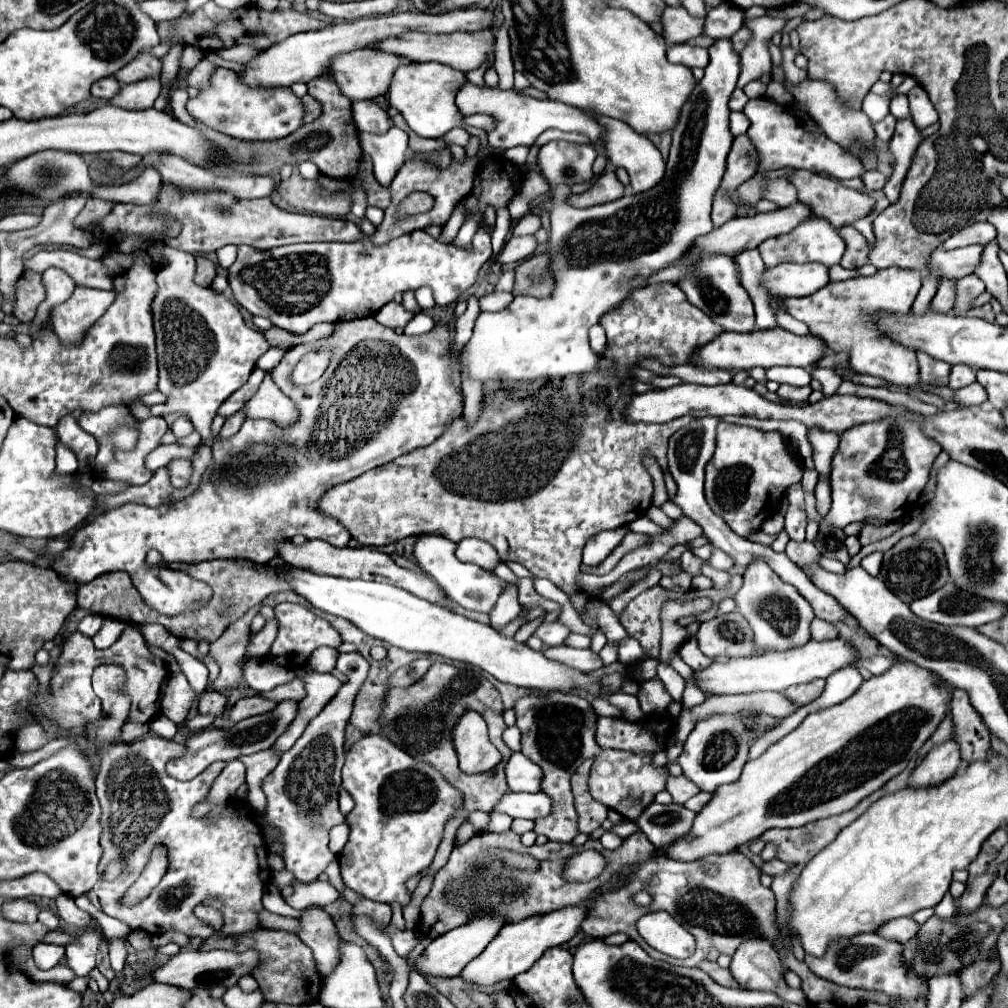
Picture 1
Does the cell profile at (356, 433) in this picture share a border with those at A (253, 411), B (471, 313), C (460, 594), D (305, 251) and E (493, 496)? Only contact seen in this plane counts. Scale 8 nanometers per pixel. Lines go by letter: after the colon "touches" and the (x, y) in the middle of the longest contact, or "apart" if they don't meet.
A: touches (274, 420)
B: touches (450, 343)
C: apart
D: touches (354, 318)
E: touches (374, 468)

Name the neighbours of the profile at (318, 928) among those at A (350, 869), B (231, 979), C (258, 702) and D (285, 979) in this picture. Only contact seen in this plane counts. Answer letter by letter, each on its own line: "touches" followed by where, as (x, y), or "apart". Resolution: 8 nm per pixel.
A: apart
B: apart
C: apart
D: touches (311, 954)

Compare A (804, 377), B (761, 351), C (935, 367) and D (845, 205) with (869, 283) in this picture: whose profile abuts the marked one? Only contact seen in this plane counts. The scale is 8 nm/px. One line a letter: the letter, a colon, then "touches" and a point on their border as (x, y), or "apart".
A: apart
B: touches (820, 339)
C: touches (916, 356)
D: apart

